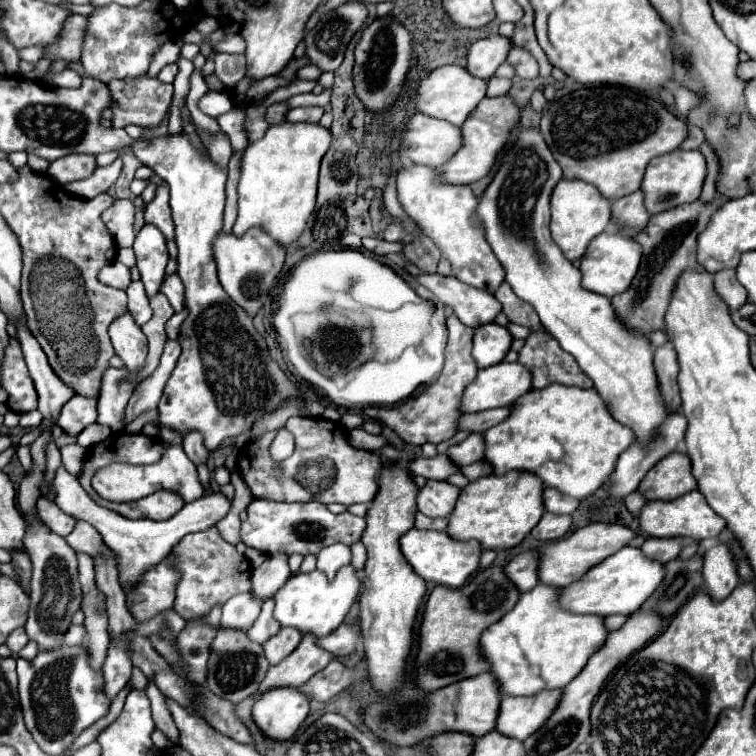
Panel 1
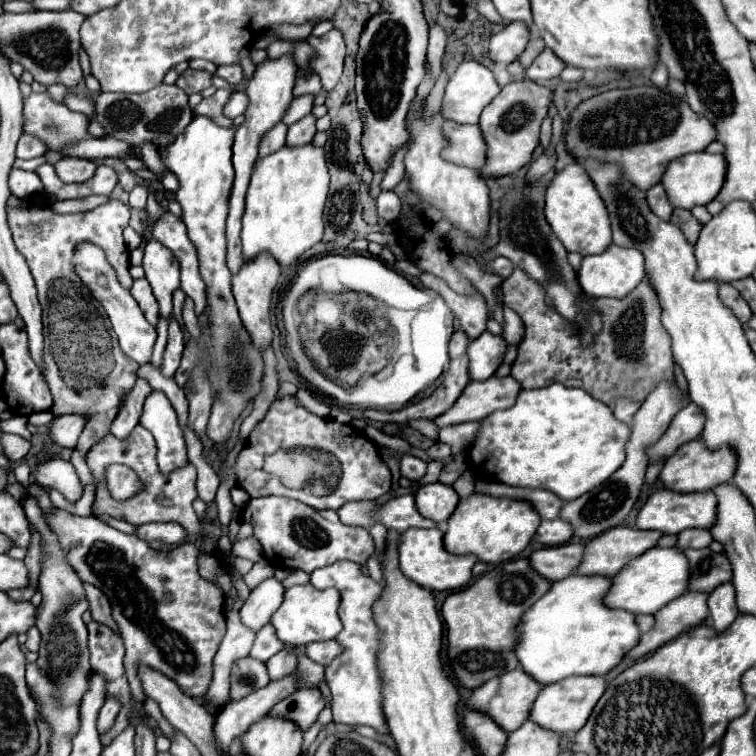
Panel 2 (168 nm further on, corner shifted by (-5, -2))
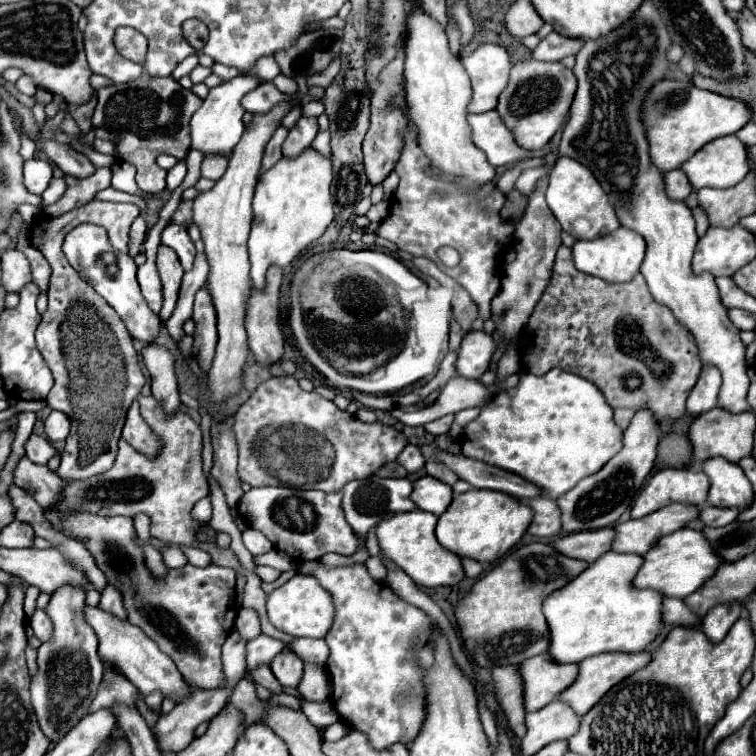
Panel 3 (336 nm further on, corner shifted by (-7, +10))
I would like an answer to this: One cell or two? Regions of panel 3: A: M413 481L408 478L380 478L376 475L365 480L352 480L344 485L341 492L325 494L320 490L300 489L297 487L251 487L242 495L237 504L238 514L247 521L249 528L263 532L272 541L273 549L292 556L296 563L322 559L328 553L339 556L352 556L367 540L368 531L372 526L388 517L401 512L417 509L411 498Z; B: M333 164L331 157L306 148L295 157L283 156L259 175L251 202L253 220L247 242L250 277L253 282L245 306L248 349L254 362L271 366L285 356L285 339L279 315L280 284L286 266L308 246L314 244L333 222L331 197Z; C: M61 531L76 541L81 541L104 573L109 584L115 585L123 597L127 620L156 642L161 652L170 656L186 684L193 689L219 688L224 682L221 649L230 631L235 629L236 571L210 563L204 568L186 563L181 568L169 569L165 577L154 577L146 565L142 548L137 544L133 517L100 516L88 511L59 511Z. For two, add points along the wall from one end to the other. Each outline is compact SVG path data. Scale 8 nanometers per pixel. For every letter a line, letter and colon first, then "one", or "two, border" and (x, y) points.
A: two, border (341, 492), (340, 504), (343, 515), (351, 528), (365, 540)
B: two, border (284, 270), (278, 266), (271, 265), (264, 276), (264, 287), (261, 290), (253, 287)
C: one

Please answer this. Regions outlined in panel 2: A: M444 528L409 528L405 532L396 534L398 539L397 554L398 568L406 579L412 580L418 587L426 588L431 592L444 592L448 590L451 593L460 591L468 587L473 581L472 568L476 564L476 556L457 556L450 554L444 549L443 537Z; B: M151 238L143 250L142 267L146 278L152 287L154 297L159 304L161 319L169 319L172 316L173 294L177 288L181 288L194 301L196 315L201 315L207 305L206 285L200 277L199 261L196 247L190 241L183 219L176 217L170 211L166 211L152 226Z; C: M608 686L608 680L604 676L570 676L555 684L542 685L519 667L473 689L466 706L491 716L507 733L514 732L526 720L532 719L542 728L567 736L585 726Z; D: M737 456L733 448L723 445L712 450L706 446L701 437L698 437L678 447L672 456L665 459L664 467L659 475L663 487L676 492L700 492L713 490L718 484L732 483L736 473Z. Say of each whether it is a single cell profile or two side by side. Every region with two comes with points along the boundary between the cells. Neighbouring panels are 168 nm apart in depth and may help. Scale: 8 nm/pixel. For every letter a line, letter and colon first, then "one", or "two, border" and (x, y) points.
A: one
B: two, border (151, 236), (175, 257), (179, 266), (180, 287)
C: two, border (545, 685), (533, 701), (529, 718)
D: one

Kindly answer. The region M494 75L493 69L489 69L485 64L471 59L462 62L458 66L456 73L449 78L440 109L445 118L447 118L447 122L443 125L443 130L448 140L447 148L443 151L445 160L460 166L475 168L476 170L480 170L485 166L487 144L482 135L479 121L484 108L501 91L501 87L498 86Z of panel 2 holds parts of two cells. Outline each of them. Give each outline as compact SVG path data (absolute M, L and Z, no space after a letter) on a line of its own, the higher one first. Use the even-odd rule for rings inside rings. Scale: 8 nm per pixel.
M466 60L462 62L456 73L449 78L443 96L441 111L447 121L458 122L458 124L479 124L480 116L484 108L498 96L501 87L498 86L494 77L493 69L489 69L485 64L476 60Z
M447 121L443 125L443 130L448 140L447 148L443 151L445 160L476 170L485 166L487 144L479 124Z

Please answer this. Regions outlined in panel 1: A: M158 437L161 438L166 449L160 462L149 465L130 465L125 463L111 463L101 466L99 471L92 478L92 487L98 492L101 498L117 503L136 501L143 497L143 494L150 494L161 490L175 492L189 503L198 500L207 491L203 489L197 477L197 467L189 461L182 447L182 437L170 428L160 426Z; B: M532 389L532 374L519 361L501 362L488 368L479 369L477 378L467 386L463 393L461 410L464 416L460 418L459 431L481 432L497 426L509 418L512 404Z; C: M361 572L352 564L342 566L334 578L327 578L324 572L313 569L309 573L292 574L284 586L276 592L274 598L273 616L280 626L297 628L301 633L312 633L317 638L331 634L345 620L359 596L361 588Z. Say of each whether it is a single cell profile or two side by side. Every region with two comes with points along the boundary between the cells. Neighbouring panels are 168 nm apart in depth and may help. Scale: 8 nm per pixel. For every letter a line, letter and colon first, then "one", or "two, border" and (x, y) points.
A: one
B: two, border (511, 406), (502, 405), (464, 413)
C: one

